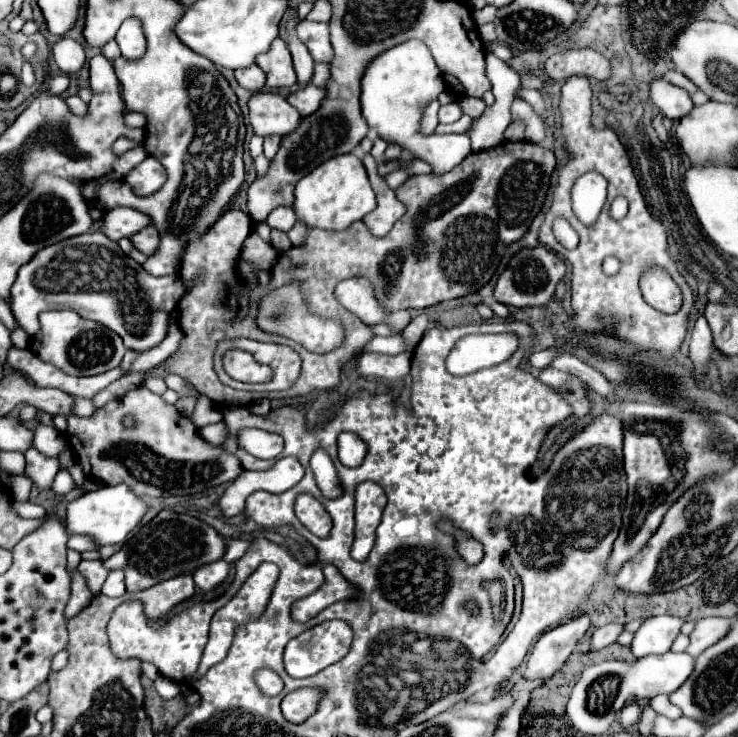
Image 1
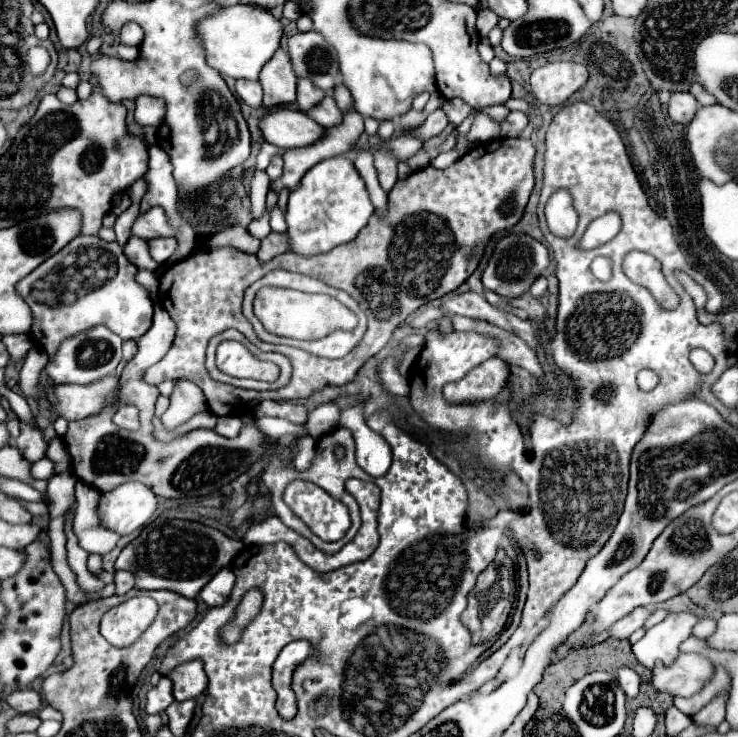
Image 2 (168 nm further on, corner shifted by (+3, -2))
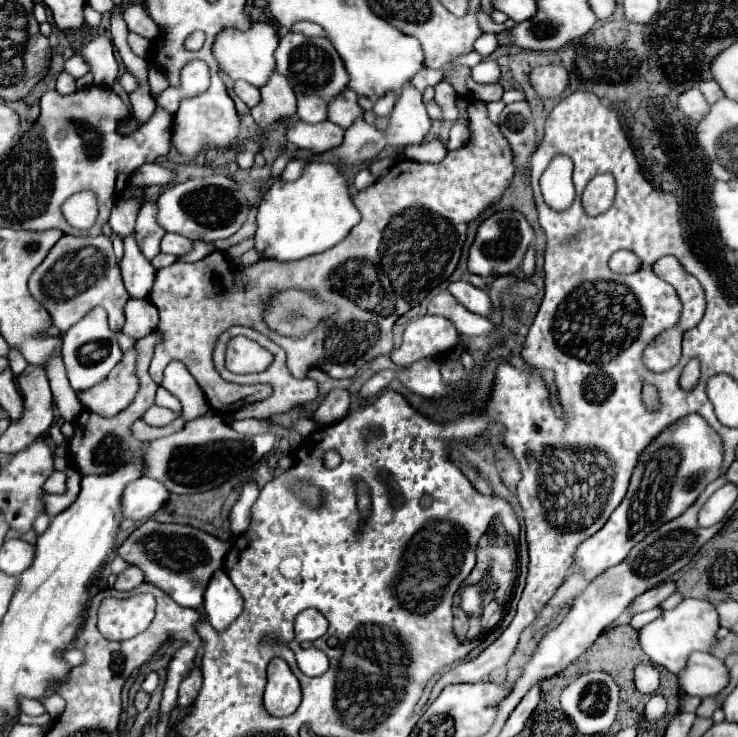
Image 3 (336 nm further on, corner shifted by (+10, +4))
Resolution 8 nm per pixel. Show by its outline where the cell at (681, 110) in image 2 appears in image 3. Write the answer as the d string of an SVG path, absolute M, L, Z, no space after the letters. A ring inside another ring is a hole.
M688 89L678 97L678 109L694 121L700 121L702 115L708 111L708 107L710 105L706 103L704 95L698 89Z

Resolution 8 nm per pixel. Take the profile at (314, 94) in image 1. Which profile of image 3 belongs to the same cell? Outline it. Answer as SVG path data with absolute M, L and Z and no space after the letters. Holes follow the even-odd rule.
M344 89L340 97L334 97L328 103L328 119L342 129L348 129L356 117L362 117L362 109L358 107L358 95L350 89Z

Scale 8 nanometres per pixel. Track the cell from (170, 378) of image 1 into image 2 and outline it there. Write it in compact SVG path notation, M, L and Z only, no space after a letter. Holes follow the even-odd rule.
M181 379L177 381L177 387L171 395L169 409L161 415L161 423L165 429L175 429L205 409L207 409L207 403L199 387L195 387L191 381Z

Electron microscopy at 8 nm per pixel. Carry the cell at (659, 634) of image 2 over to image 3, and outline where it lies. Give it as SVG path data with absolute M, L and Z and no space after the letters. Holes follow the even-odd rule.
M684 599L678 607L664 611L658 619L642 627L638 641L652 663L662 665L672 673L678 673L684 669L686 659L692 651L710 651L716 641L718 627L718 613L712 603L702 599Z

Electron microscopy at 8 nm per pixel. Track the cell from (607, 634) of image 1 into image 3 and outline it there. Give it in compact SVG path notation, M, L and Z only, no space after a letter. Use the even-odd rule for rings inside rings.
M666 581L666 583L658 585L658 587L642 593L640 597L636 597L636 599L630 603L630 609L632 609L634 615L636 615L636 613L642 613L642 611L648 611L648 609L654 609L654 607L658 607L658 605L660 605L668 595L672 595L672 593L674 593L674 583L672 583L672 581Z

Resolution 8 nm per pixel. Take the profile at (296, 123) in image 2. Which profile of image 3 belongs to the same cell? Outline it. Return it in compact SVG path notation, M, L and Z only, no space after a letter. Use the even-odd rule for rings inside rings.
M292 121L286 127L286 141L298 149L310 149L316 153L334 149L340 145L344 137L344 129L340 135L340 127L330 121L320 121L316 125L308 125L306 121Z

